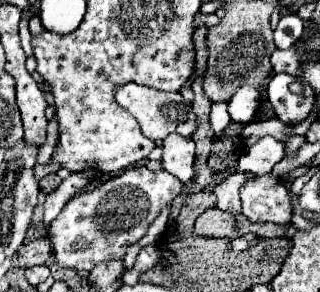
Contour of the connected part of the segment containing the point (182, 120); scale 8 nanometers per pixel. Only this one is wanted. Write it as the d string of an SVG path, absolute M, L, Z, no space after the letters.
M125 83L121 85L121 89L117 89L115 101L137 119L137 123L141 125L141 133L151 141L163 141L169 133L179 133L189 137L195 131L195 115L191 111L191 105L181 97L181 93L155 91L149 89L147 85Z

